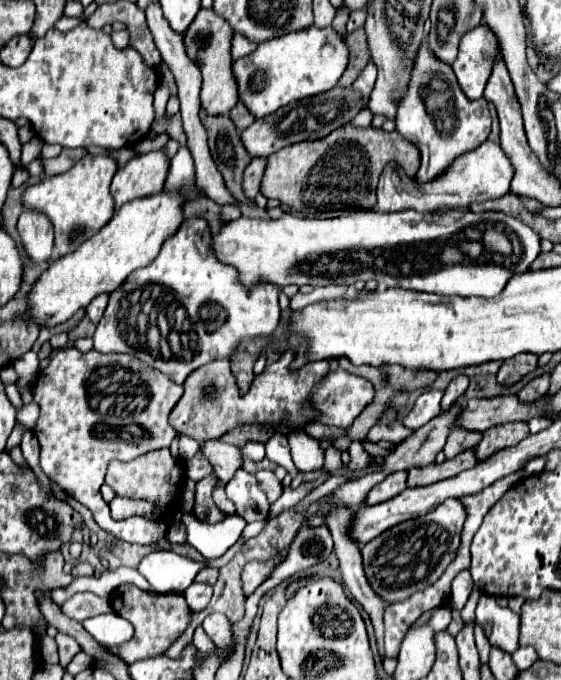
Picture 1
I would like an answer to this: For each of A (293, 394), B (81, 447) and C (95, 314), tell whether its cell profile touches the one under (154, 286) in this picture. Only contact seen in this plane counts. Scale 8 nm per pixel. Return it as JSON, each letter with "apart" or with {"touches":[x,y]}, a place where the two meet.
{"A":{"touches":[204,364]},"B":{"touches":[140,360]},"C":{"touches":[104,309]}}

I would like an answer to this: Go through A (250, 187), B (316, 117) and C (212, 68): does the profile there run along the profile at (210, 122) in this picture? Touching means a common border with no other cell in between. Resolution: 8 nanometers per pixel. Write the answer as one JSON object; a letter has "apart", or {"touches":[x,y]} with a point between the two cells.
{"A":{"touches":[242,182]},"B":{"touches":[244,145]},"C":{"touches":[215,115]}}

